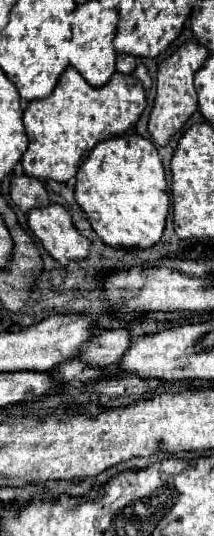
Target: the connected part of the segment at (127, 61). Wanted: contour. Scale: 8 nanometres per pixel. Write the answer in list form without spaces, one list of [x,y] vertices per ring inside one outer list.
[[[123,53],[117,55],[117,71],[131,73],[135,69],[135,65],[137,65],[137,61],[133,55],[123,55]]]

